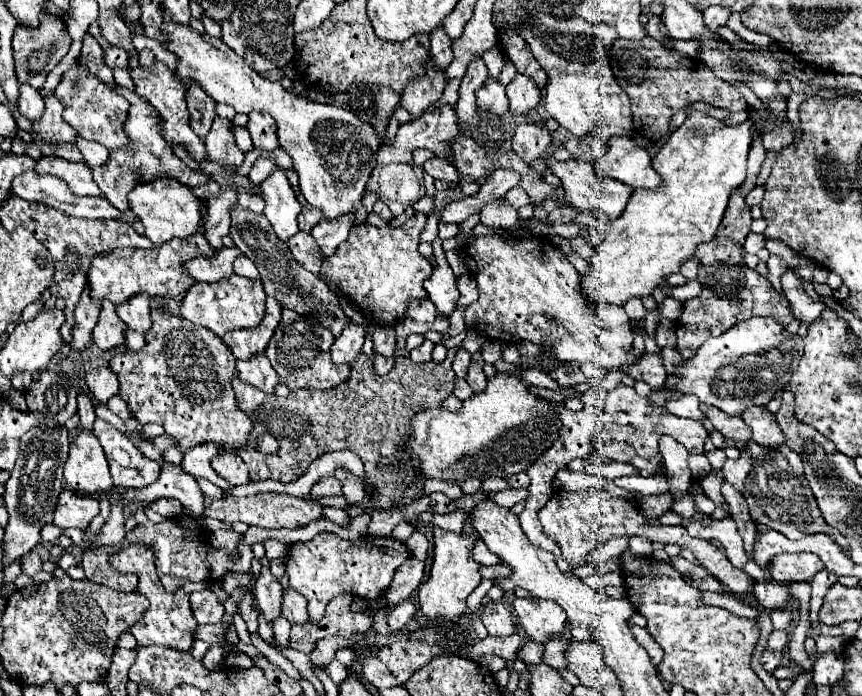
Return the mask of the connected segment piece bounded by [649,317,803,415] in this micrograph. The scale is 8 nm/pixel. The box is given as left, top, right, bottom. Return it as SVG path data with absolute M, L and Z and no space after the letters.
M753 317L737 323L719 337L711 337L703 343L695 357L683 363L681 371L673 375L679 379L677 385L669 387L663 383L659 389L651 391L649 401L655 407L665 407L671 397L667 393L697 395L701 403L713 405L727 415L741 415L749 405L767 405L777 391L781 391L803 357L803 339L789 333L777 321L769 317Z

